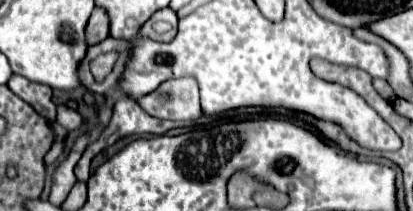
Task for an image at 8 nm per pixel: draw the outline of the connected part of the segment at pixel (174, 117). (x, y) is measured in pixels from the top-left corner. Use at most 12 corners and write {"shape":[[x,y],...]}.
{"shape":[[192,77],[168,79],[138,99],[140,107],[170,121],[202,117]]}

